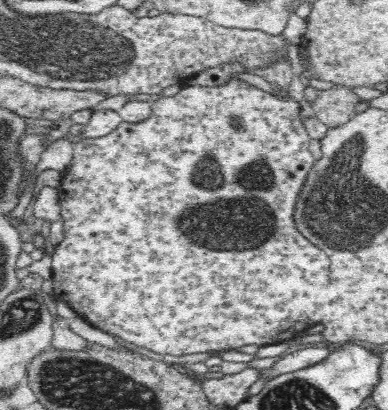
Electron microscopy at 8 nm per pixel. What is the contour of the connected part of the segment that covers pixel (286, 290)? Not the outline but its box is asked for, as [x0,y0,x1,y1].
[51,76,323,356]

